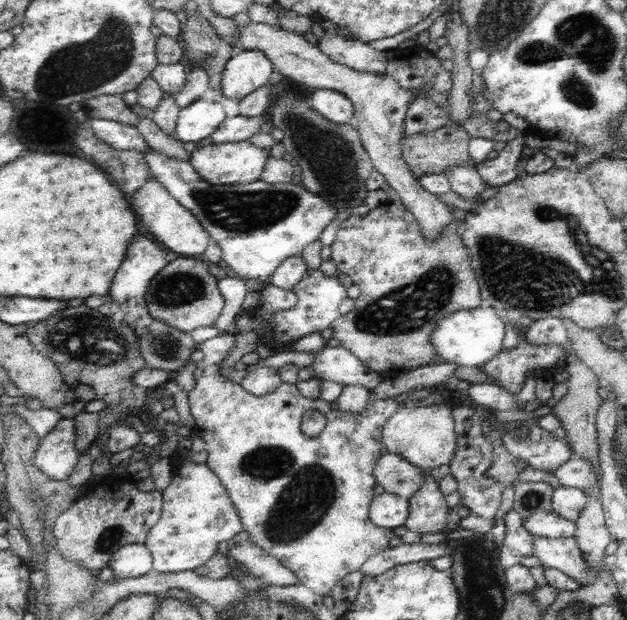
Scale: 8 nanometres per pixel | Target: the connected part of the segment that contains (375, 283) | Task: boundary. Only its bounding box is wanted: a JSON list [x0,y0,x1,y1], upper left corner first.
[330,202,485,377]

